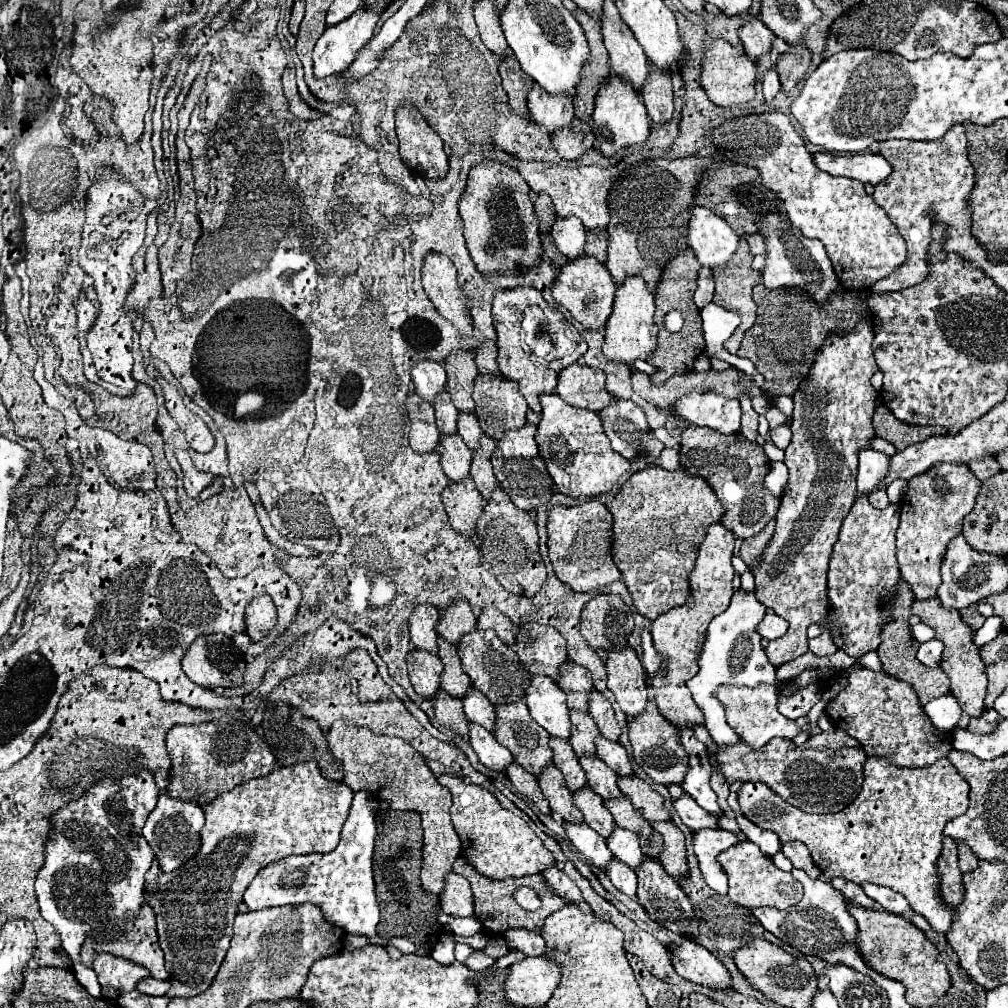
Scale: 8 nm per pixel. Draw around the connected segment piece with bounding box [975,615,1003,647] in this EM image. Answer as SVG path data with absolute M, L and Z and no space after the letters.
M995 615L987 617L987 621L983 623L983 627L979 631L975 631L975 645L977 647L983 647L987 645L989 641L993 641L999 633L1001 633L1001 619L997 619Z

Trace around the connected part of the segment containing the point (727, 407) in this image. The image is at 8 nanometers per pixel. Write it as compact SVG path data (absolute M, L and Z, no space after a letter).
M691 391L675 401L673 417L677 429L685 429L689 425L701 425L731 435L739 433L741 409L739 401L727 395L715 391L705 393Z

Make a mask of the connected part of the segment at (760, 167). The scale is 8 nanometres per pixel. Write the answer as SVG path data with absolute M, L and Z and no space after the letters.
M761 113L761 115L745 115L735 117L723 127L717 127L709 133L709 141L717 147L717 159L729 163L741 163L745 167L753 167L761 175L761 183L777 195L777 199L785 205L785 211L791 223L801 229L803 235L819 239L833 263L835 275L839 277L841 285L847 291L863 291L865 287L873 285L877 279L893 273L905 261L905 241L893 229L885 211L875 203L871 195L865 193L863 183L847 177L831 177L825 171L819 171L813 163L811 153L805 149L803 139L793 129L791 121L783 113Z

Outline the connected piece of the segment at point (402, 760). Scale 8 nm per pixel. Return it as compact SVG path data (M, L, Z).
M335 721L327 733L329 749L331 753L341 759L345 777L343 781L353 789L365 789L371 795L377 795L379 801L389 801L391 809L399 811L419 811L423 819L423 835L425 845L422 848L423 864L421 867L421 885L425 891L433 895L441 895L445 889L445 877L449 875L449 869L455 861L455 857L461 853L461 841L453 829L449 807L451 807L451 793L441 787L427 767L421 753L417 753L411 743L373 733L371 729L351 725L347 721Z

